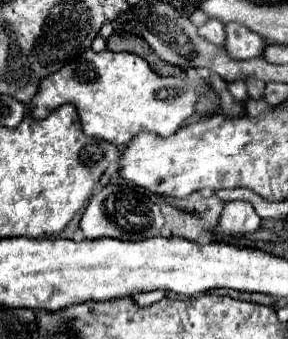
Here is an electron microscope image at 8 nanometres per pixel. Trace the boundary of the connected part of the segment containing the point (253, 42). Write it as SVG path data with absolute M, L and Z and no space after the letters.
M238 23L226 25L226 51L232 59L242 61L260 57L262 49L264 49L264 39L260 39L260 35L252 33L250 29Z

